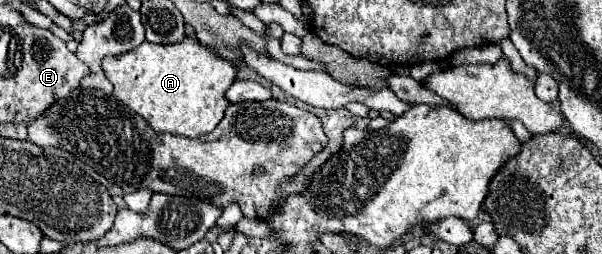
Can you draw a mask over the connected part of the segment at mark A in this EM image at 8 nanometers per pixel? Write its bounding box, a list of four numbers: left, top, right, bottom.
[104,36,240,138]

